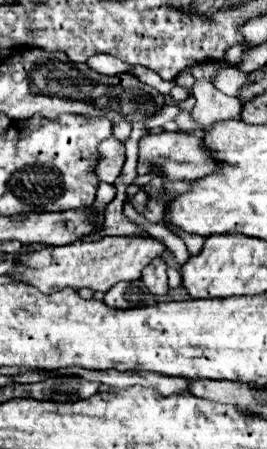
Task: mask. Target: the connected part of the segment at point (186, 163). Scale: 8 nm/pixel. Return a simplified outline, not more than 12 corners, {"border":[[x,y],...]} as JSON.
{"border":[[146,134],[138,175],[198,180],[214,172],[200,136]]}

